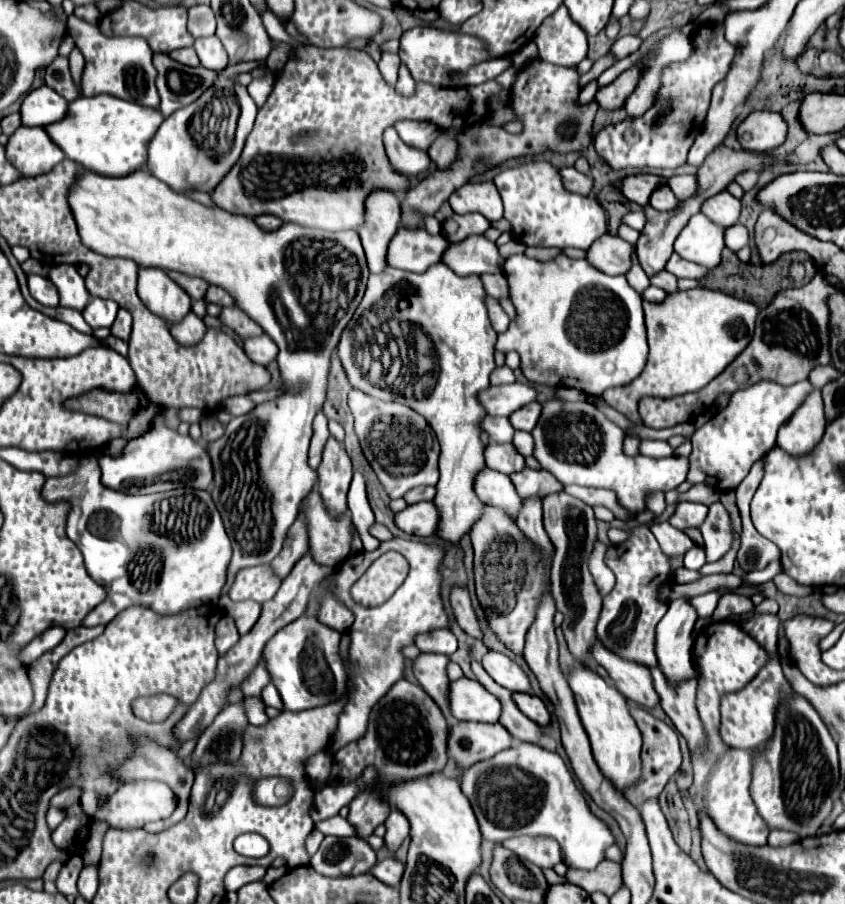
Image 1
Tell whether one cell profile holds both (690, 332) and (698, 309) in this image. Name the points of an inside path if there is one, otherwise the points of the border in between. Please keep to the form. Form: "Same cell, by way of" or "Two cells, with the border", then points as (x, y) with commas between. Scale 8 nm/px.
Same cell, by way of (692, 321)

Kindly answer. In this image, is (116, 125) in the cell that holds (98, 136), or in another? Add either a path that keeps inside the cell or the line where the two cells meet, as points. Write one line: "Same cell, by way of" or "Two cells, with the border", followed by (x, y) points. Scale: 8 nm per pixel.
Same cell, by way of (106, 129)

